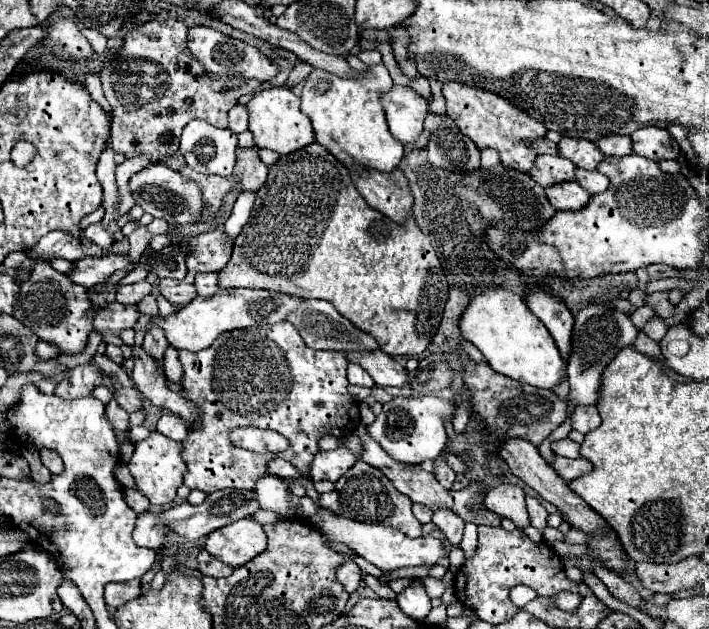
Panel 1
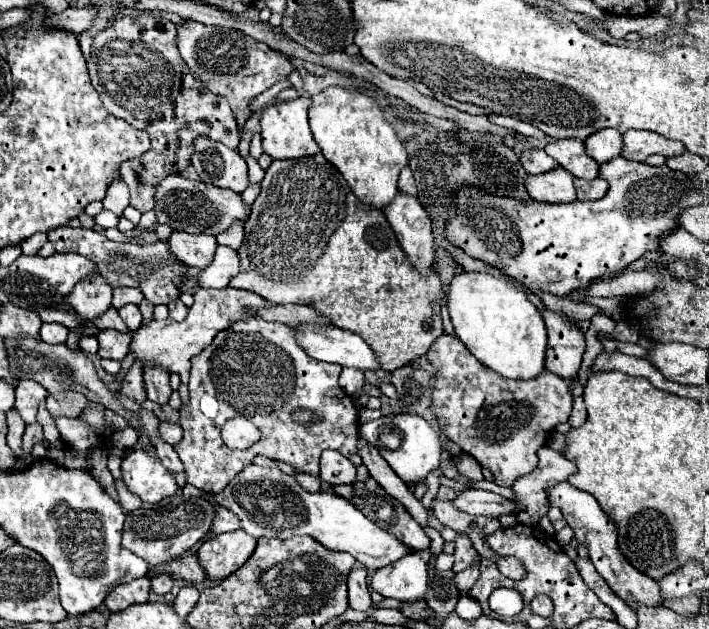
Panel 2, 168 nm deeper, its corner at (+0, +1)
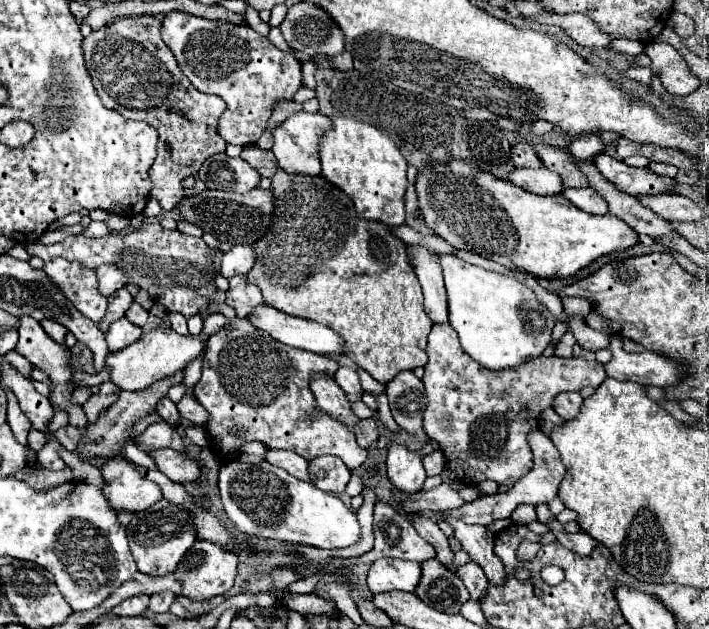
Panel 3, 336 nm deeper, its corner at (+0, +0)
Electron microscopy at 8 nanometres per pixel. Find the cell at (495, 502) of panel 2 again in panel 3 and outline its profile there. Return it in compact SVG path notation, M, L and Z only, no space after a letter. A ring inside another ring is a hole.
M442 483L430 491L420 491L416 495L412 495L410 499L398 503L402 507L404 513L418 513L418 511L436 511L436 513L442 513L446 509L454 509L454 507L460 507L464 501L462 497L448 485L448 483Z

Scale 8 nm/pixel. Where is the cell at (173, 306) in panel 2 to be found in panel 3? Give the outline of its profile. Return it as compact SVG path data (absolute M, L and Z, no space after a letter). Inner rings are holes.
M170 313L170 323L172 323L172 329L180 335L188 335L188 325L186 325L186 317L184 315L178 315L178 313Z

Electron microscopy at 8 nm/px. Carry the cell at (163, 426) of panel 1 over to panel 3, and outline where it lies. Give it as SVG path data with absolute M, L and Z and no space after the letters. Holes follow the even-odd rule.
M158 421L158 423L150 423L146 427L146 431L142 431L140 435L136 435L132 439L132 443L144 451L144 453L152 453L156 449L164 449L164 447L170 447L170 449L176 449L176 451L186 451L186 443L182 439L182 435L170 427L168 423L164 421Z

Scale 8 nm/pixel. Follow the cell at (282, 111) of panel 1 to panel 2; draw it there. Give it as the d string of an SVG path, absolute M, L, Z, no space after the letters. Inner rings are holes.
M298 96L296 100L286 100L278 104L270 104L262 116L260 116L260 136L262 136L262 146L264 152L270 154L272 158L302 158L302 156L314 156L320 152L318 144L312 138L310 126L308 126L308 108L310 108L310 98L308 96Z

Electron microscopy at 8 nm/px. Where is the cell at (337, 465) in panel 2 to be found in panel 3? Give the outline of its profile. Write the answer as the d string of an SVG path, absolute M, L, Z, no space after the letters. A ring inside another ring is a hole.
M324 455L308 461L310 483L326 493L342 493L350 481L350 469L342 463L340 457Z

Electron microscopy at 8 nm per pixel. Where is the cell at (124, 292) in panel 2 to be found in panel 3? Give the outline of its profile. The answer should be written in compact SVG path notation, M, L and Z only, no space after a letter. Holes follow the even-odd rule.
M118 289L118 293L114 293L114 295L108 299L108 311L106 311L106 317L98 323L100 329L106 331L114 321L122 319L124 313L126 313L126 309L130 307L132 301L134 301L134 299L132 299L132 295L130 295L126 289Z

